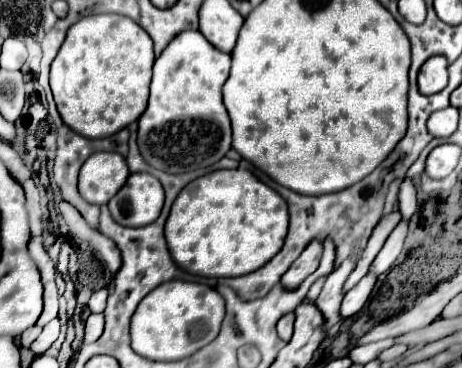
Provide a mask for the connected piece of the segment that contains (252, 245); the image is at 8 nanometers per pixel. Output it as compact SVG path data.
M219 169L191 181L175 199L165 223L165 239L173 261L187 273L201 277L237 277L263 267L281 247L287 235L287 203L263 185L251 171Z

